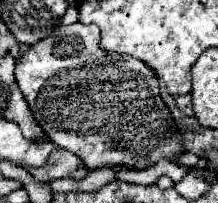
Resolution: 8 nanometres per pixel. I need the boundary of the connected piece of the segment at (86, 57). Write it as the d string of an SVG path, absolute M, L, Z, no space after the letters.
M62 25L40 43L28 47L16 61L16 83L44 135L58 147L78 155L88 169L110 165L144 171L158 161L176 161L184 153L182 135L160 97L156 73L140 59L104 51L96 25Z

